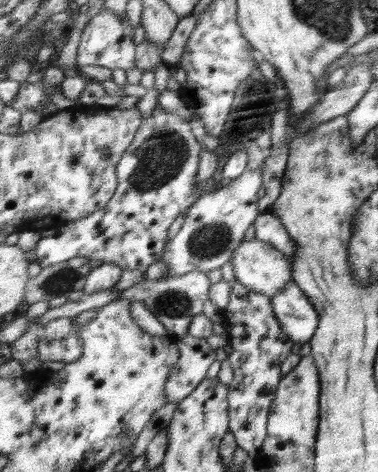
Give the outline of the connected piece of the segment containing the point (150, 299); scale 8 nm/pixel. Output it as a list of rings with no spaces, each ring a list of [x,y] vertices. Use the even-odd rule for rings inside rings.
[[[193,271],[175,278],[164,278],[160,280],[143,280],[123,293],[119,293],[117,301],[137,300],[143,302],[153,317],[157,318],[171,337],[182,338],[189,333],[190,323],[194,315],[199,315],[204,310],[203,303],[210,298],[209,279],[207,274],[201,271]]]

